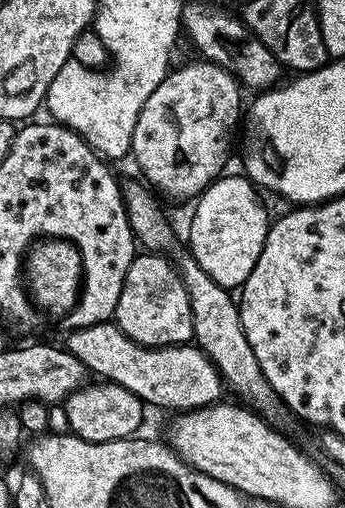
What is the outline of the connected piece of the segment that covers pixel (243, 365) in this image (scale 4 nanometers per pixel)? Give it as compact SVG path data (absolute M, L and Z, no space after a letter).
M136 180L121 185L121 198L136 244L145 251L171 255L171 260L183 279L187 299L191 303L193 341L197 348L202 349L213 360L213 366L219 371L228 392L230 389L231 392L238 393L242 397L238 398L247 403L254 413L260 413L270 423L277 423L281 416L286 416L285 402L271 387L271 383L267 383L267 375L263 375L259 359L255 359L255 351L251 351L251 343L247 343L247 335L241 322L241 310L234 294L215 283L215 279L211 279L211 275L207 275L207 271L199 267L188 248L177 249L177 233L173 230L172 223L157 207L158 198L154 190L144 180Z

